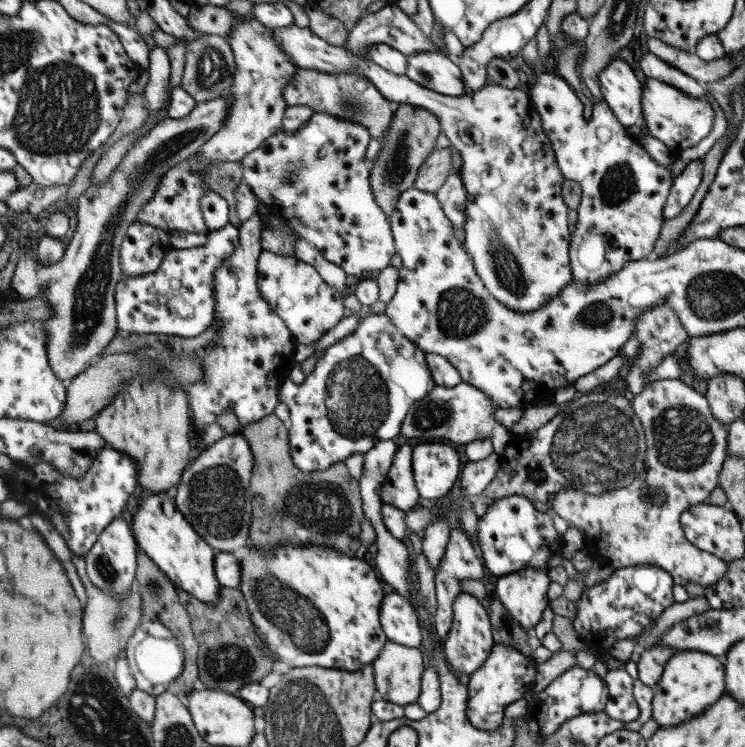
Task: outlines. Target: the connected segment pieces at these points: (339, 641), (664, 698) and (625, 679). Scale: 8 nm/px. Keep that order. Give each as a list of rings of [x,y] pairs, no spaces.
[[[248,546],[250,554],[246,560],[239,560],[241,569],[241,577],[239,589],[244,595],[247,609],[251,619],[251,623],[265,639],[265,644],[269,646],[269,650],[273,650],[273,654],[280,661],[288,663],[291,667],[302,668],[309,666],[319,666],[323,669],[340,669],[345,671],[357,671],[363,666],[370,665],[378,658],[382,647],[386,644],[387,637],[383,632],[379,610],[382,599],[386,596],[382,589],[381,577],[378,571],[374,569],[373,563],[366,558],[350,558],[334,548],[326,548],[326,546],[278,546],[272,554],[262,554],[258,548]]]
[[[699,650],[674,653],[665,662],[659,681],[653,690],[653,719],[660,727],[679,725],[700,714],[725,694],[725,663],[722,658]]]
[[[611,669],[603,678],[608,689],[608,702],[604,707],[604,712],[622,722],[632,722],[638,718],[640,709],[633,697],[633,678],[629,672],[620,669]]]

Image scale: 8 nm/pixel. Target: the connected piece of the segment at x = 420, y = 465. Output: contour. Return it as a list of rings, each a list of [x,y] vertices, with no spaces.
[[[414,444],[413,475],[419,496],[434,500],[451,493],[460,478],[462,460],[462,453],[449,444]]]

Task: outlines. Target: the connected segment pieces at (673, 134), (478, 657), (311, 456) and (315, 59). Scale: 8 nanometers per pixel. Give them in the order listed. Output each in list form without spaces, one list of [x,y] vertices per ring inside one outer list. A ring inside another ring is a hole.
[[[646,78],[642,83],[642,119],[646,120],[648,136],[661,141],[668,149],[679,153],[688,148],[696,147],[712,130],[714,109],[705,99],[694,98],[660,80]]]
[[[462,591],[454,599],[452,627],[446,640],[442,641],[445,661],[453,671],[471,675],[485,663],[494,643],[492,626],[486,609],[478,598]]]
[[[385,313],[370,314],[359,320],[356,330],[352,334],[347,334],[342,340],[335,342],[325,349],[324,355],[318,358],[314,370],[306,375],[306,380],[302,383],[287,382],[279,388],[279,400],[287,404],[290,410],[289,445],[295,465],[303,470],[303,473],[313,473],[329,469],[333,464],[344,462],[346,457],[354,453],[365,453],[370,450],[379,440],[390,440],[398,436],[402,423],[409,413],[410,407],[419,400],[422,400],[434,387],[435,382],[431,375],[430,367],[425,359],[425,352],[409,338],[406,338],[388,318]]]
[[[292,25],[270,29],[272,40],[286,56],[300,68],[314,69],[324,73],[340,74],[346,71],[360,73],[384,98],[394,105],[410,104],[433,112],[441,124],[441,131],[452,148],[460,153],[460,175],[468,198],[463,243],[473,260],[484,287],[509,309],[528,314],[545,305],[553,296],[561,293],[572,279],[569,246],[571,243],[568,224],[568,205],[561,195],[565,178],[554,158],[551,142],[544,132],[542,121],[530,100],[530,94],[518,89],[508,89],[488,82],[481,90],[462,96],[446,96],[425,88],[408,76],[386,71],[369,59],[354,56],[344,47],[334,47],[308,29]]]

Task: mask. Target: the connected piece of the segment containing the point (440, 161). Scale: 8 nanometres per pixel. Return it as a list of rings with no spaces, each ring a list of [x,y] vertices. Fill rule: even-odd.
[[[449,148],[435,149],[420,165],[415,178],[415,187],[435,193],[452,172],[452,154]]]

